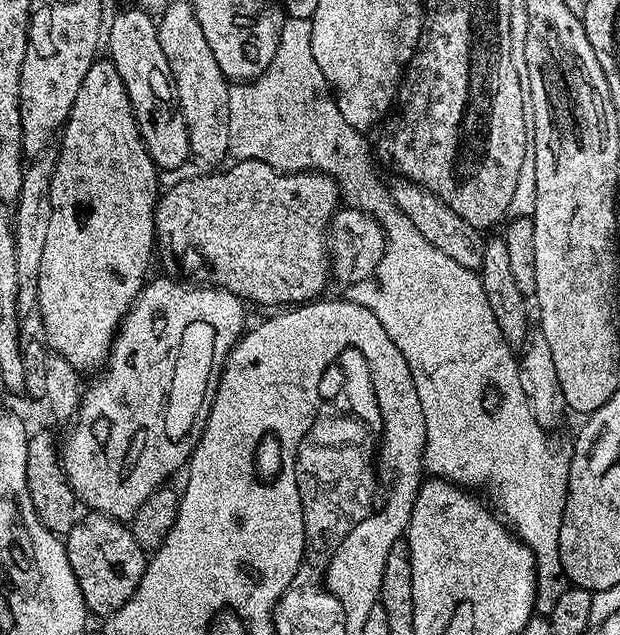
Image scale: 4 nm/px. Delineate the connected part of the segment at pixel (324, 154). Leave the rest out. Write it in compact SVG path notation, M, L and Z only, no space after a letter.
M287 16L280 31L280 47L276 47L272 63L268 63L266 70L254 80L231 84L228 135L229 156L234 161L268 163L268 167L279 173L327 173L338 185L341 200L349 208L377 216L380 227L386 233L384 255L372 276L345 290L345 300L368 307L376 319L380 319L380 327L388 331L388 339L392 339L394 348L404 355L408 371L412 371L412 383L416 383L416 395L420 395L420 407L424 407L426 442L422 469L430 477L440 477L443 481L474 491L485 485L494 489L493 504L497 512L534 556L535 606L554 605L568 587L566 572L560 563L558 540L566 510L570 458L546 438L549 437L547 430L542 429L532 415L530 400L520 388L519 358L504 339L500 323L496 315L492 315L492 307L488 307L488 295L484 295L481 276L468 267L462 267L451 256L444 255L439 248L428 243L428 239L418 236L417 231L412 229L412 219L408 219L408 215L404 215L404 211L400 211L390 198L389 188L385 184L382 186L376 174L370 173L374 169L374 161L370 158L371 142L369 145L362 138L365 136L353 129L344 115L340 115L340 107L324 71L320 71L316 55L312 55L310 18Z

